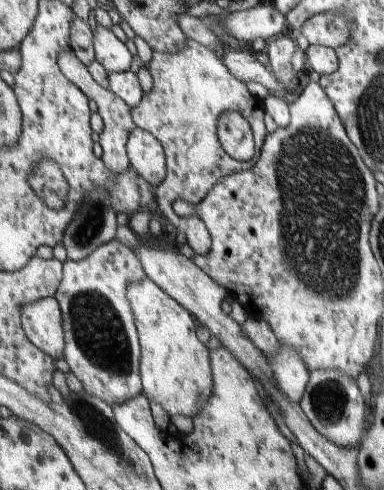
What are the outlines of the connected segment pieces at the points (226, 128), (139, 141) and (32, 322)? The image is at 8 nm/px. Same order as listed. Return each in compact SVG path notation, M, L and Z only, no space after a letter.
M225 112L221 116L219 138L223 142L223 148L236 159L251 160L257 152L251 124L239 112Z
M137 127L127 140L127 156L132 171L136 170L152 187L163 184L167 176L167 159L158 137Z
M55 296L43 298L21 308L23 328L31 342L55 360L63 359L66 333L61 305Z

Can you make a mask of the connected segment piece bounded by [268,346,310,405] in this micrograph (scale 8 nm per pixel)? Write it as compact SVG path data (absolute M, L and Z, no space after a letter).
M280 346L279 353L268 360L271 362L275 378L279 382L277 386L283 390L283 394L289 396L289 400L301 405L301 400L310 382L310 374L309 368L305 368L305 362L299 356L299 352Z

